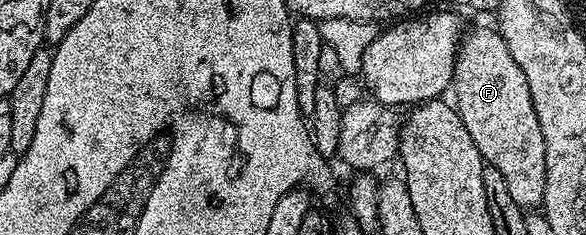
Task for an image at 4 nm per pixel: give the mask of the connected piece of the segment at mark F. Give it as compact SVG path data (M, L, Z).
M497 29L474 30L469 34L470 31L459 41L458 59L454 65L452 95L458 115L464 120L464 128L468 128L468 136L472 136L483 163L496 168L496 172L504 176L508 193L523 212L533 211L541 207L544 200L546 153L544 132L540 132L540 120L536 120L536 108L532 104L532 92L528 92L528 80L524 72L520 72L520 64L512 60L512 52L508 52L508 44L504 44Z

